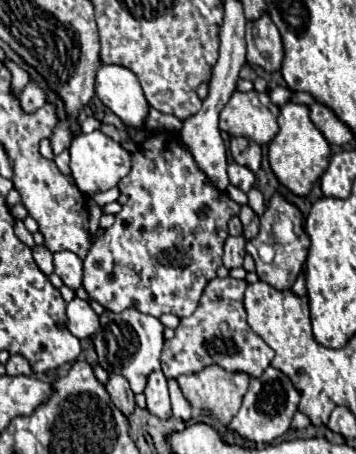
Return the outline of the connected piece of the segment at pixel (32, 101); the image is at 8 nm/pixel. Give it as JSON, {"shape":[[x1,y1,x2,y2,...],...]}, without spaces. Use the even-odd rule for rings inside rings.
{"shape":[[31,81,31,83,23,89,23,93,21,93,21,97,19,97,19,103,21,103,21,109,23,109,25,113,35,113,39,107,45,105,45,93,39,89,37,83]]}

